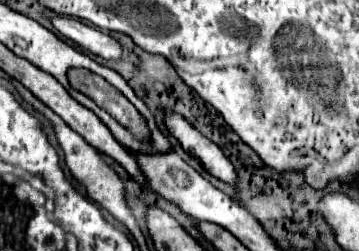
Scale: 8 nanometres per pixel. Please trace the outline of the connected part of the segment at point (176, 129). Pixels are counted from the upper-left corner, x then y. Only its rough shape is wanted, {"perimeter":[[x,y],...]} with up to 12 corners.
{"perimeter":[[182,115],[166,127],[210,175],[232,187],[238,173],[220,147]]}

